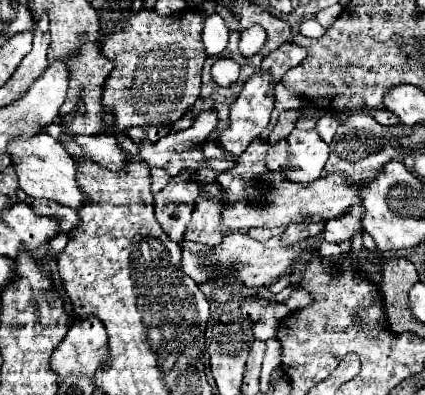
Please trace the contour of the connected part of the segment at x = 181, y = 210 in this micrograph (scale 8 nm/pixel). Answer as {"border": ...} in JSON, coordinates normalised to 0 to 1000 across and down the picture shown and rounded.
{"border":[[[431,428],[365,494],[365,554],[402,610],[431,610],[435,575],[449,554],[449,529],[473,489],[468,468],[464,438]]]}

